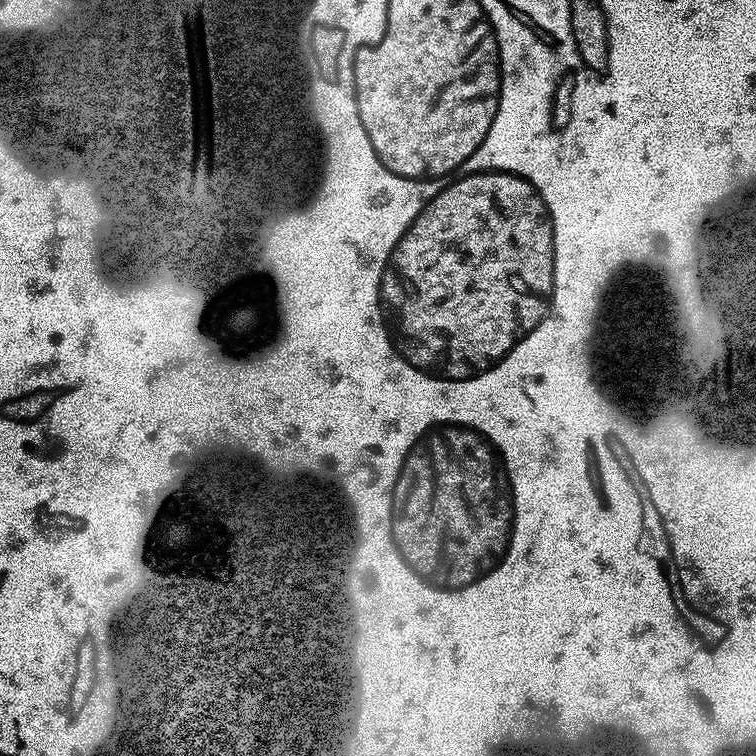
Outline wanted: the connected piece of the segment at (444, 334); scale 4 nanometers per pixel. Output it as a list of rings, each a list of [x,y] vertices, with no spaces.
[[[472,168],[472,172],[460,172],[460,176],[447,176],[440,180],[436,192],[416,208],[416,216],[404,224],[404,232],[396,236],[396,244],[388,248],[388,256],[384,256],[384,264],[380,264],[380,280],[376,280],[376,312],[380,312],[380,328],[384,328],[388,348],[392,348],[396,360],[408,364],[416,376],[436,380],[439,384],[469,384],[472,380],[480,380],[480,376],[488,376],[488,372],[496,372],[496,368],[500,368],[500,364],[504,364],[504,360],[508,360],[532,332],[540,332],[548,320],[558,318],[556,255],[556,212],[552,212],[544,188],[540,188],[532,176],[516,172],[516,168]]]

